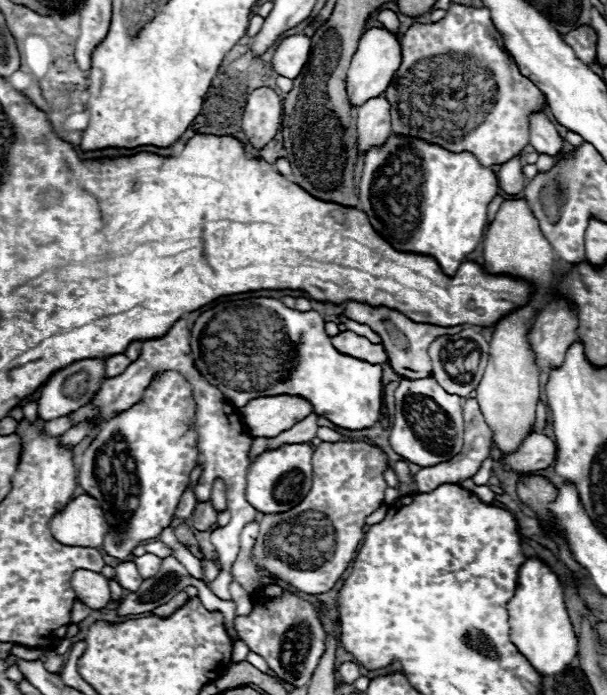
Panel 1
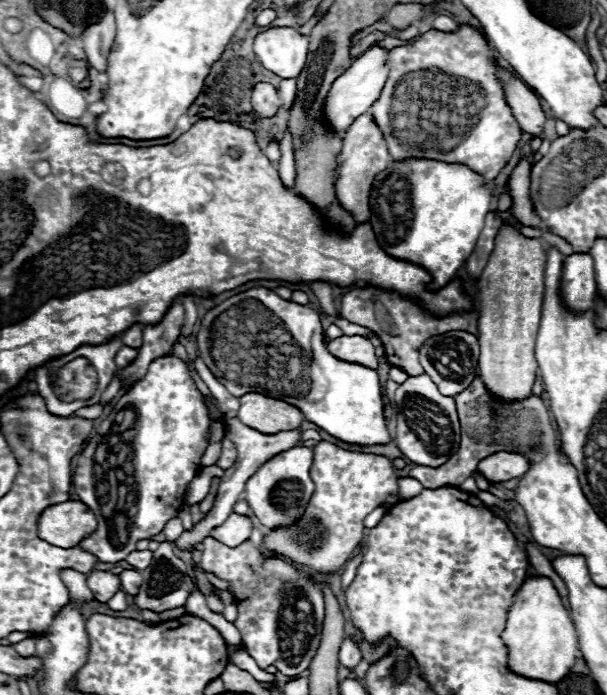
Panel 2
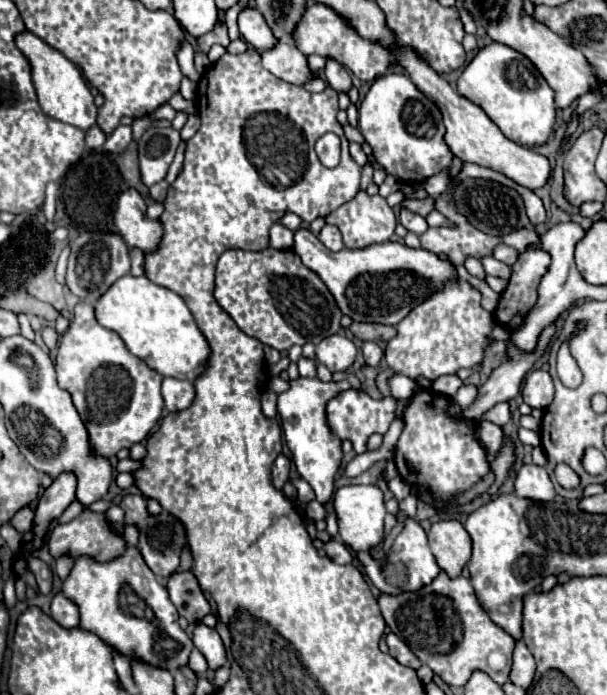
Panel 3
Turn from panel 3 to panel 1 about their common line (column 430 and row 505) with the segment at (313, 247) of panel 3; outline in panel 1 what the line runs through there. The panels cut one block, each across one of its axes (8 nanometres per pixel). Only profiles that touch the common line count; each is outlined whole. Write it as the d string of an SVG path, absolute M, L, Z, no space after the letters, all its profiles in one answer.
M308 442L302 444L282 444L276 450L264 450L258 454L246 474L246 500L260 512L286 512L304 500L312 488L312 452L314 448Z

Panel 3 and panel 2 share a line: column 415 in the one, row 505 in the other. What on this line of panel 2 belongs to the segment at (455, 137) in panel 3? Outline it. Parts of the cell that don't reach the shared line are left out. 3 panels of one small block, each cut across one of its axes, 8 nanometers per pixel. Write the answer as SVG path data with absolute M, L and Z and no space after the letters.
M80 500L48 506L38 520L40 540L58 548L74 548L92 530L96 530L96 518Z

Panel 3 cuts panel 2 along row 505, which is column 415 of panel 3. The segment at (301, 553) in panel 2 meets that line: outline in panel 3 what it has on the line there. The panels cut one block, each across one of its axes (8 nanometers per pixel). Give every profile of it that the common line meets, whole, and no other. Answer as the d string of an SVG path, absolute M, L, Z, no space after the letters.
M454 280L426 302L418 304L398 326L398 334L386 346L388 366L412 380L436 380L444 374L456 374L460 368L472 368L482 362L486 336L492 334L490 312L480 306L480 292L464 280Z

